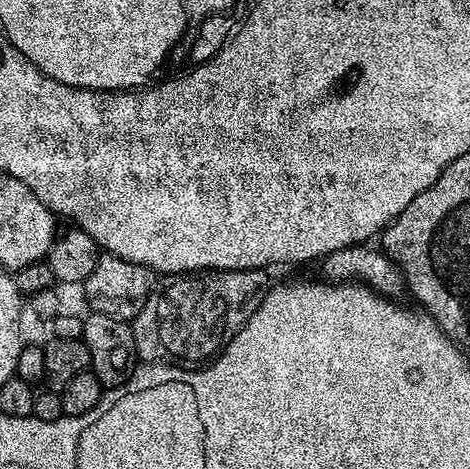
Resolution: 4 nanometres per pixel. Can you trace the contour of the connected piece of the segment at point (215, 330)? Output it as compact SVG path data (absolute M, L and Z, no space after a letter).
M199 270L192 274L171 274L162 277L154 285L153 290L147 296L147 304L137 313L136 318L132 319L133 339L137 345L137 356L142 363L160 364L162 366L183 366L186 368L201 368L213 361L218 354L225 348L225 343L241 329L241 325L252 316L253 311L259 308L259 304L269 293L271 281L269 282L268 273L265 270Z

